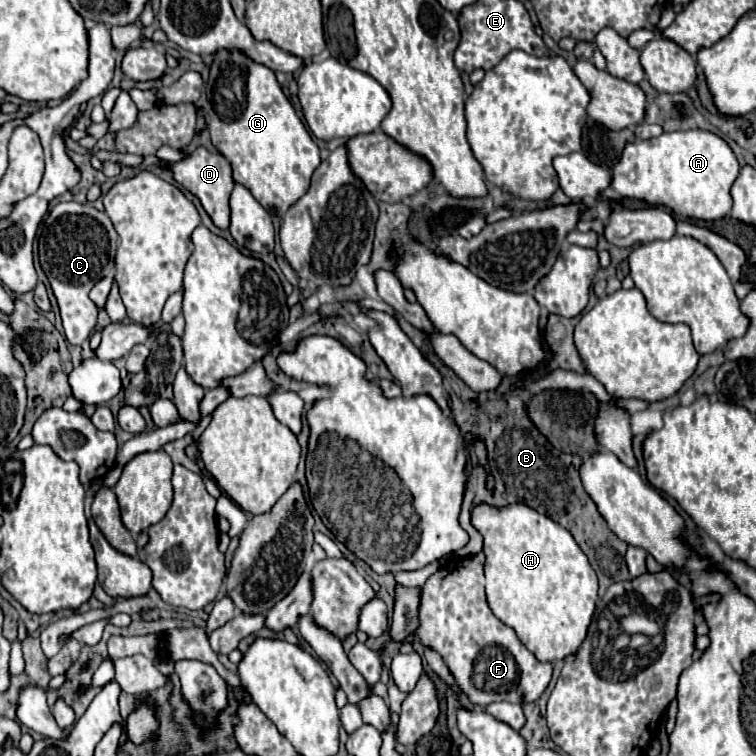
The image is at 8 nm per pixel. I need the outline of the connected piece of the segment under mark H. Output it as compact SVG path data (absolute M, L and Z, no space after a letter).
M479 503L471 511L473 527L483 535L485 561L485 593L493 615L511 627L521 643L539 661L557 661L573 655L587 635L595 603L597 603L597 575L593 573L585 553L579 549L567 529L535 509L511 503L507 507L491 507Z

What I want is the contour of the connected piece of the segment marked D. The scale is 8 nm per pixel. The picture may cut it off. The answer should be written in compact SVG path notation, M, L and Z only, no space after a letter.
M197 147L191 155L181 159L179 163L173 163L171 169L173 169L175 181L199 197L203 209L209 213L213 223L219 229L227 229L229 227L229 195L233 191L231 163L221 153L211 153L205 147Z

